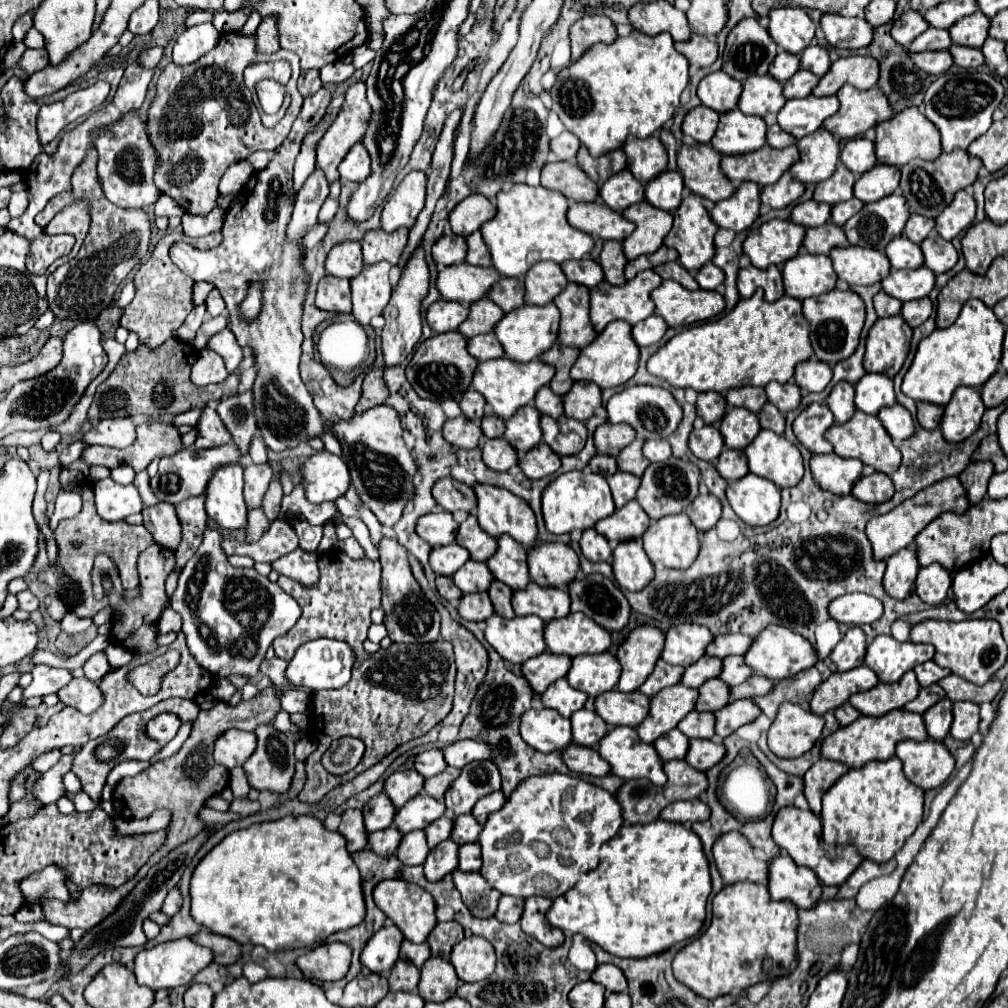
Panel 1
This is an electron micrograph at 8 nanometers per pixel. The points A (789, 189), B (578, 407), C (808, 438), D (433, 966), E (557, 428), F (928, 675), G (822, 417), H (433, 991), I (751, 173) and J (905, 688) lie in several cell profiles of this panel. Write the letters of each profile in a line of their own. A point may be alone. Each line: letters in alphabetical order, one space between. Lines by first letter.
A
B
C G
D H
E
F
I
J

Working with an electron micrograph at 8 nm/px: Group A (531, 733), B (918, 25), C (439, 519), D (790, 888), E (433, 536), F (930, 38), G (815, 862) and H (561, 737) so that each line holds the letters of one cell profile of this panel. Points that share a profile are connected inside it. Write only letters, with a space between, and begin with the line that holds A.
A H
B
C E
D
F
G

